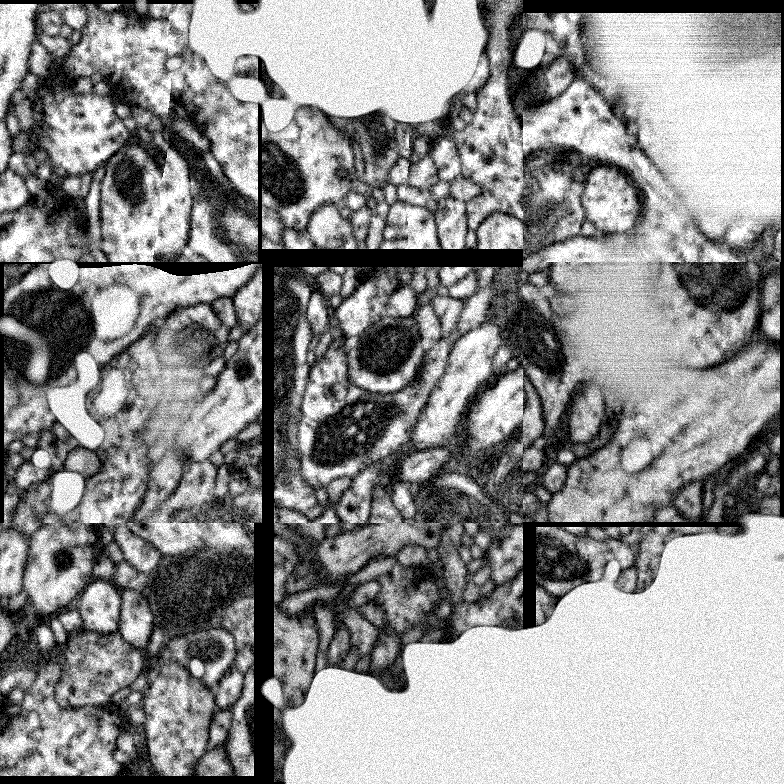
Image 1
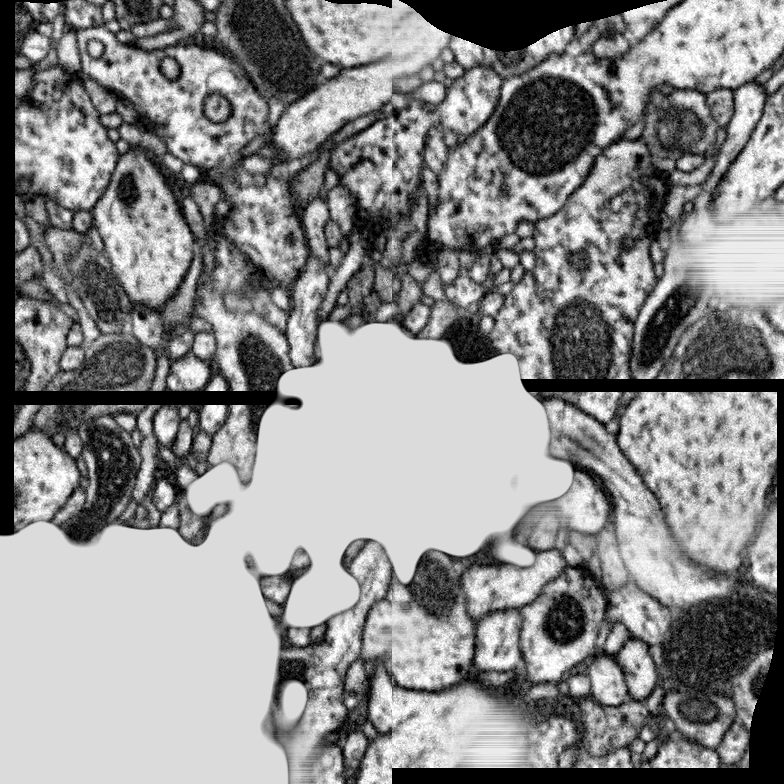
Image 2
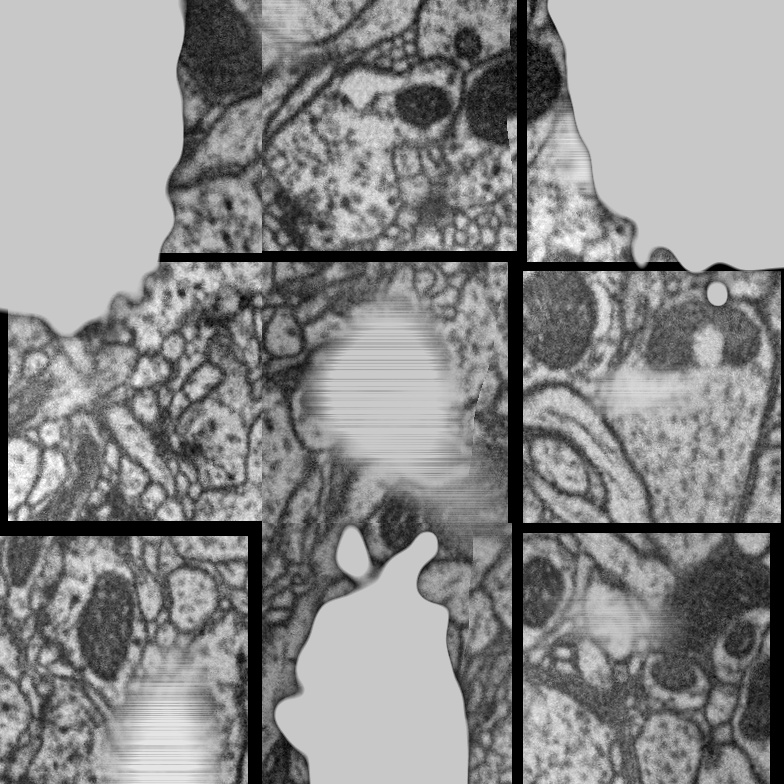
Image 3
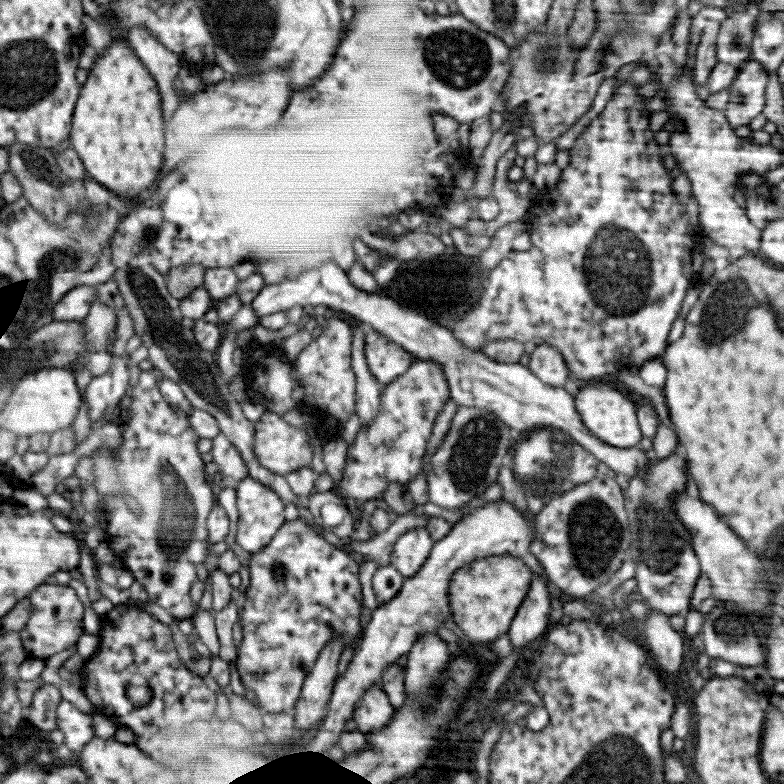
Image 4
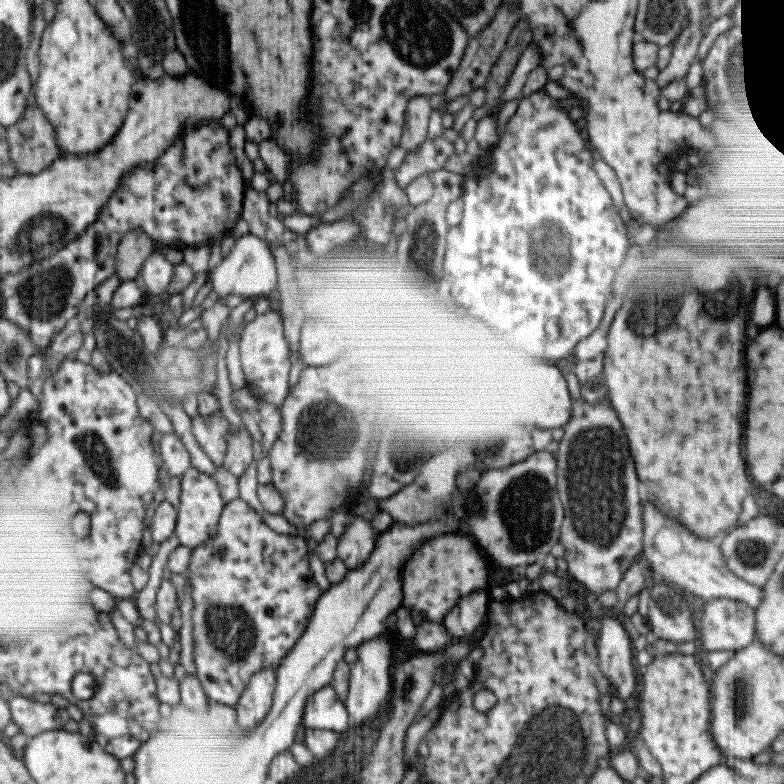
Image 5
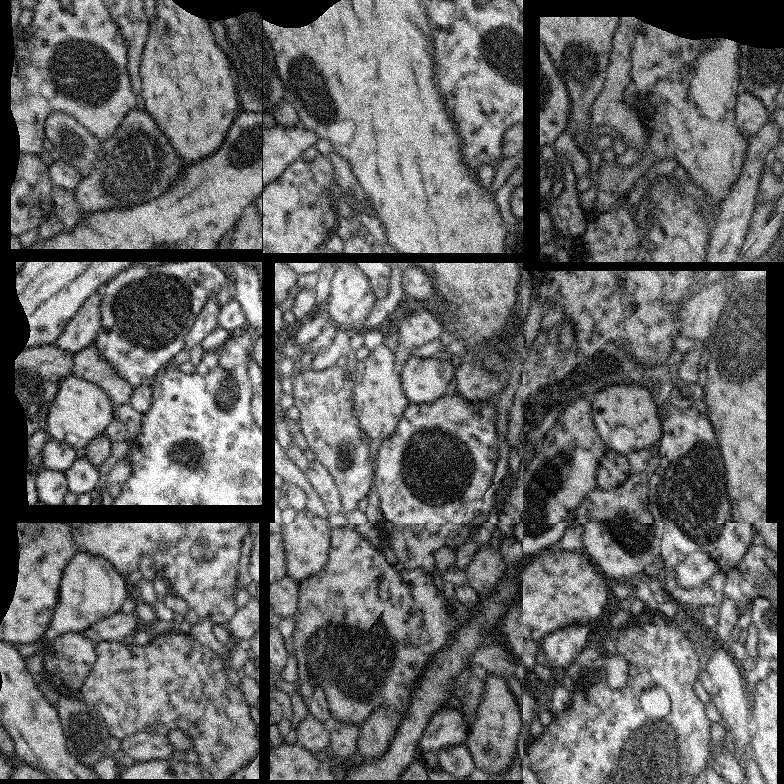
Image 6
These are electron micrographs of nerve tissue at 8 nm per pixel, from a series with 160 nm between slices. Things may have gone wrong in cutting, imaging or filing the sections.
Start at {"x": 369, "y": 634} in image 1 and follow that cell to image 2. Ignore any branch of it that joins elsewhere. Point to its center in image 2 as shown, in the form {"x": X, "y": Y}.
{"x": 342, "y": 205}

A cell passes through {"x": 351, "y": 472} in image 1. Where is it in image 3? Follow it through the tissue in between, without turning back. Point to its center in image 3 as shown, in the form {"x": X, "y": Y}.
{"x": 264, "y": 463}

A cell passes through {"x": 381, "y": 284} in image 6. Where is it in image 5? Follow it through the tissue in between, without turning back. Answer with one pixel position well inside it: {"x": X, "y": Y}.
{"x": 255, "y": 211}

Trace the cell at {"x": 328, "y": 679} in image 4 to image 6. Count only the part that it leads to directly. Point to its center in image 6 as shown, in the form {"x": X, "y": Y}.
{"x": 376, "y": 732}

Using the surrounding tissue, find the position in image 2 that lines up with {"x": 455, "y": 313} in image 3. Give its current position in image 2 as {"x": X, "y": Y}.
{"x": 494, "y": 320}

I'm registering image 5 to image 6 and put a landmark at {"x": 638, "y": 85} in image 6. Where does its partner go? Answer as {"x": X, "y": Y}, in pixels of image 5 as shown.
{"x": 526, "y": 36}

